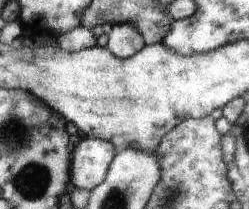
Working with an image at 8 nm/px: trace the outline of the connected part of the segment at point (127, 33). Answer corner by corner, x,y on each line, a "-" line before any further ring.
130,22
112,25
107,48
119,59
135,55
145,45
142,34

